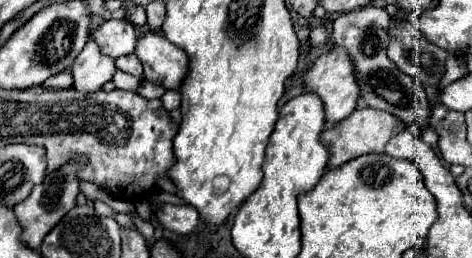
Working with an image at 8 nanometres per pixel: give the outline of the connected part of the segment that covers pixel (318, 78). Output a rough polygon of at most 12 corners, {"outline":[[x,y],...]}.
{"outline":[[345,48],[321,54],[303,78],[325,122],[355,110],[359,88]]}

